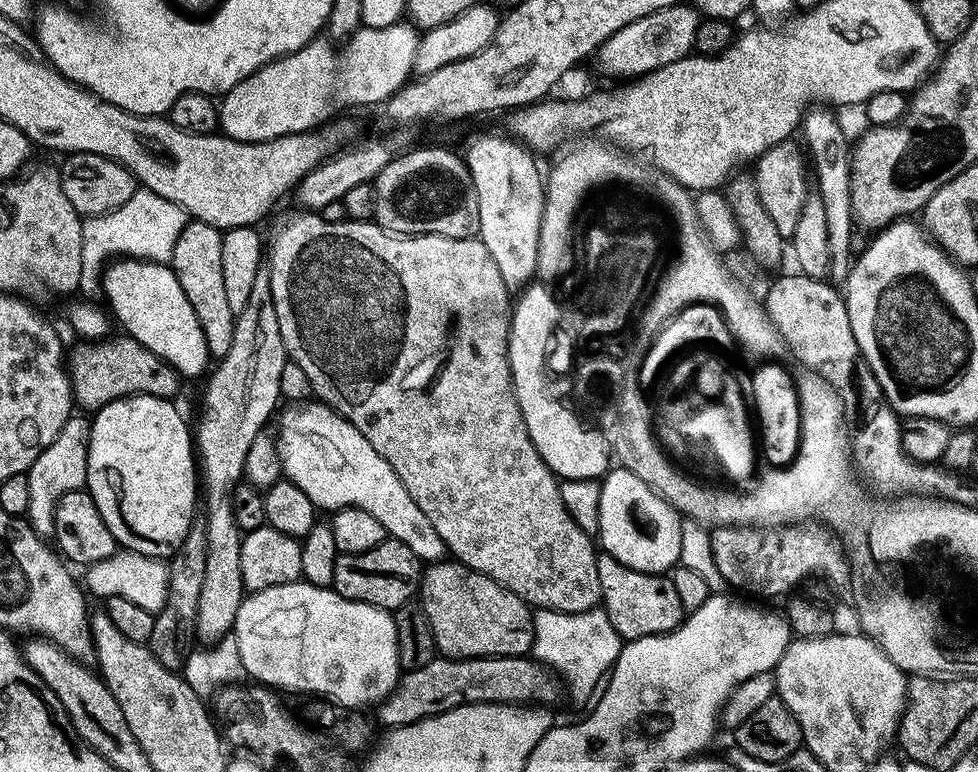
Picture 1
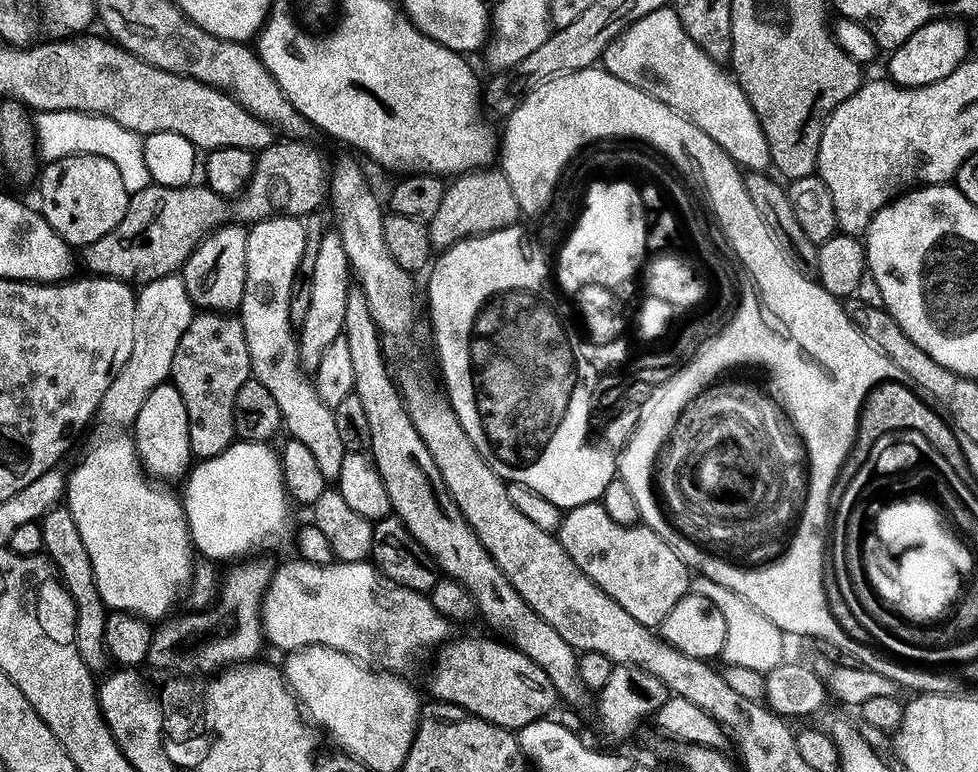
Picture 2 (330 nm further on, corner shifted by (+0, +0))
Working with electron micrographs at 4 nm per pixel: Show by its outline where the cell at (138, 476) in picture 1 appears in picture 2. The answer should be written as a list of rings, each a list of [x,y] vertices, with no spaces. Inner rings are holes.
[[[171,382],[160,383],[144,401],[134,421],[134,443],[143,467],[153,477],[180,476],[189,471],[190,449],[188,446],[188,415],[182,402],[182,394]]]

